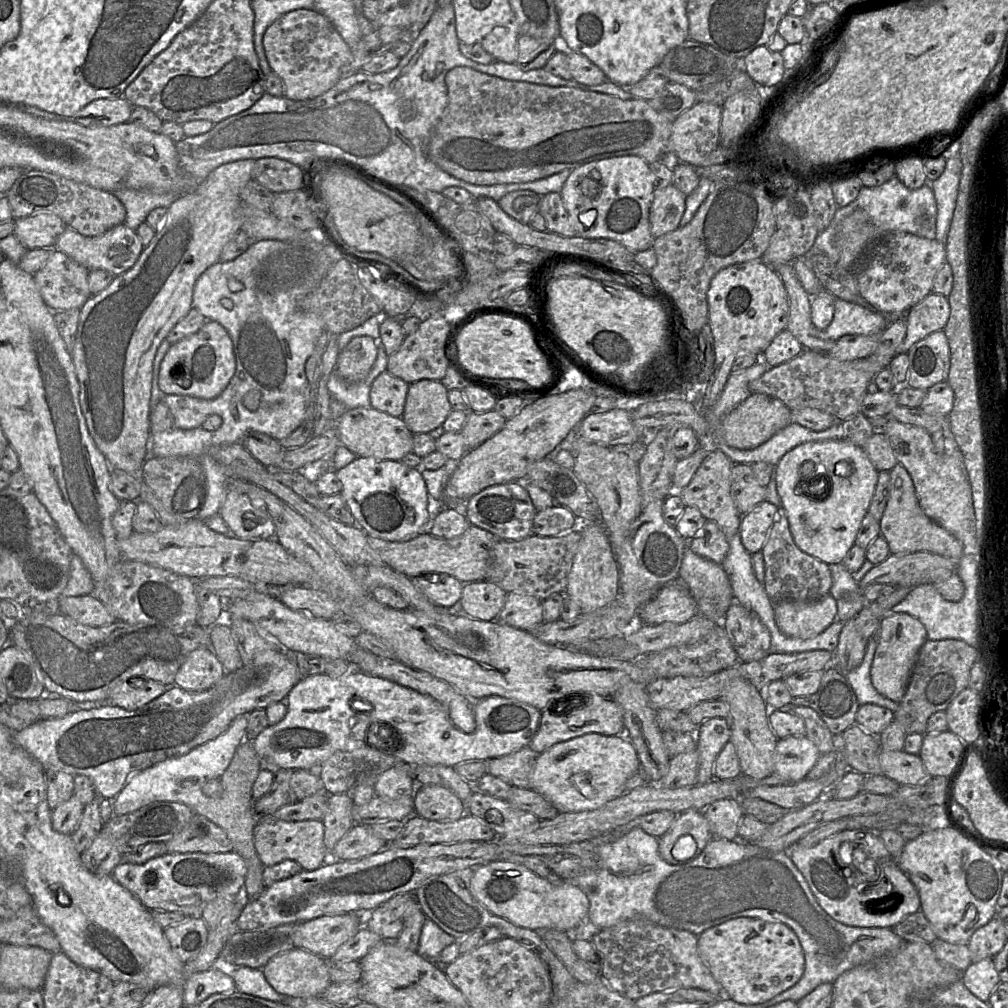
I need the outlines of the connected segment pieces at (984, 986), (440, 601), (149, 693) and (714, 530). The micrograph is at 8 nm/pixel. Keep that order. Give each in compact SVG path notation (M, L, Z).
M993 958L972 962L962 972L962 982L978 999L987 1002L991 993L1000 983Z
M427 573L411 579L417 589L438 606L451 607L460 601L463 583L446 573Z
M132 677L120 684L104 703L132 711L150 703L166 691L166 685L158 681Z
M706 520L699 533L688 541L688 547L697 555L722 564L729 544L720 527L711 520Z

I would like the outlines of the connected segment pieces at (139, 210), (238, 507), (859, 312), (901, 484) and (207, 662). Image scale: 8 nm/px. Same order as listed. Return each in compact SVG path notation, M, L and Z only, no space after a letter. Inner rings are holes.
M120 188L114 194L126 208L124 224L133 230L146 221L153 209L168 208L178 196L182 195L175 192L154 192L131 188Z
M228 490L219 514L239 539L263 540L275 536L275 524L263 510L261 499L250 498L236 490Z
M836 299L832 322L824 331L829 339L837 341L845 335L882 333L888 325L888 318L881 312L869 310L857 303Z
M899 462L890 470L890 492L879 523L880 535L887 541L890 554L927 551L953 561L958 561L963 555L962 543L924 514L916 496L913 480Z
M202 647L188 654L175 675L174 684L189 692L201 692L217 683L224 674L213 650Z

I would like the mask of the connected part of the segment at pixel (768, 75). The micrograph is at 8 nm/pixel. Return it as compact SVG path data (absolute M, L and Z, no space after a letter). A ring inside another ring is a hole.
M767 45L756 47L744 58L744 68L756 85L773 86L784 76L784 60L780 52L772 51Z

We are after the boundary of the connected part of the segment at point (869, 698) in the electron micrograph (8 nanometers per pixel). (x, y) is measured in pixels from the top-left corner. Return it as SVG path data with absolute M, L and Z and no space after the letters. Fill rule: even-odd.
M879 627L867 641L867 647L861 664L855 669L844 674L853 689L859 705L875 704L888 708L893 713L897 711L898 704L883 695L881 695L873 686L871 681L871 665L874 659L875 651L879 643Z

